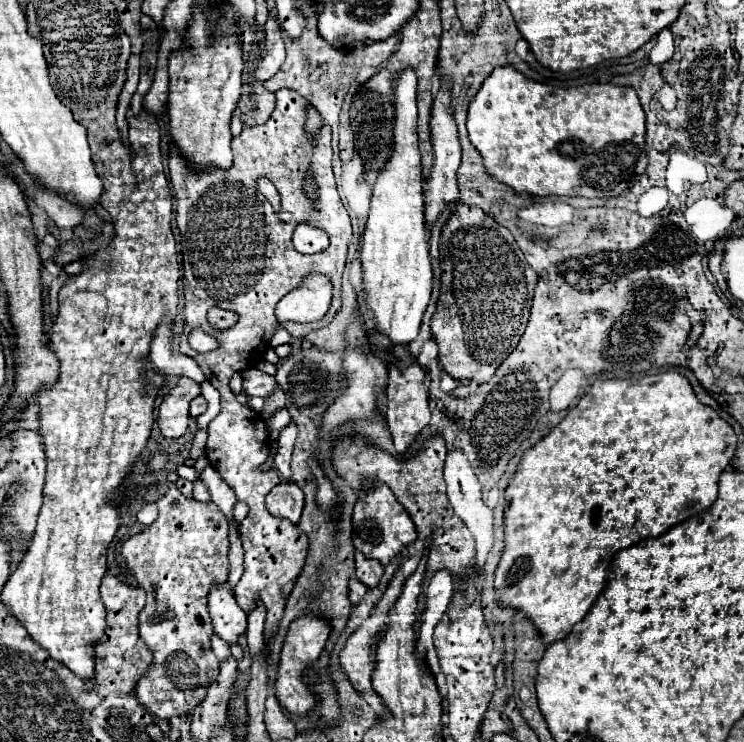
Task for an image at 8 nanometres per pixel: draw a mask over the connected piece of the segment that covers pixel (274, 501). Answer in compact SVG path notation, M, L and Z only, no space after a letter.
M294 483L276 485L266 497L266 507L274 517L288 519L290 523L298 523L304 507L304 493Z

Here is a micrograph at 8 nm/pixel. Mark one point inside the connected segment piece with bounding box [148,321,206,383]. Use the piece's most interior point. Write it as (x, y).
(162, 356)

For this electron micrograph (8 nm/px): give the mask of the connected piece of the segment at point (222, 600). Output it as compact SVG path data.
M228 583L212 587L208 593L208 609L214 623L214 631L228 643L236 643L238 635L246 631L246 613L234 599L234 591Z

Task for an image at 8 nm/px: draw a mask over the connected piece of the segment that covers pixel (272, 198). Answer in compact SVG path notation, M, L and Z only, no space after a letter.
M258 179L258 189L264 193L264 197L270 201L270 205L278 211L278 207L280 207L280 195L278 195L276 187L268 179Z

